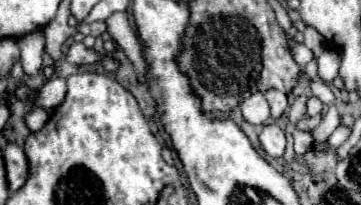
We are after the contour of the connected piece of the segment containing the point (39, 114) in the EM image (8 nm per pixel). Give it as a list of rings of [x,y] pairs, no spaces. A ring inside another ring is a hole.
[[[34,107],[30,113],[26,113],[26,125],[30,131],[40,131],[46,121],[48,121],[48,111],[42,107]]]

